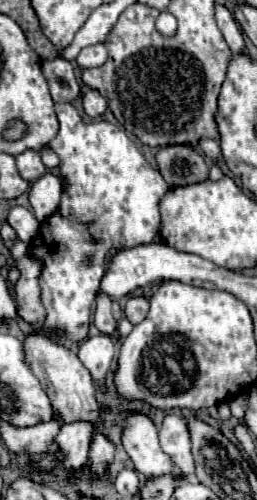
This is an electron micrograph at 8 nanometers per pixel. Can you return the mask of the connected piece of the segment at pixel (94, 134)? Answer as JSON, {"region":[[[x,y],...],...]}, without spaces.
{"region":[[[55,104],[55,112],[61,128],[49,146],[61,156],[63,194],[59,208],[45,222],[51,226],[51,254],[31,256],[43,264],[39,286],[47,312],[45,326],[81,342],[89,334],[91,304],[113,252],[159,238],[159,200],[169,186],[115,124],[105,120],[85,124],[73,104]]]}

